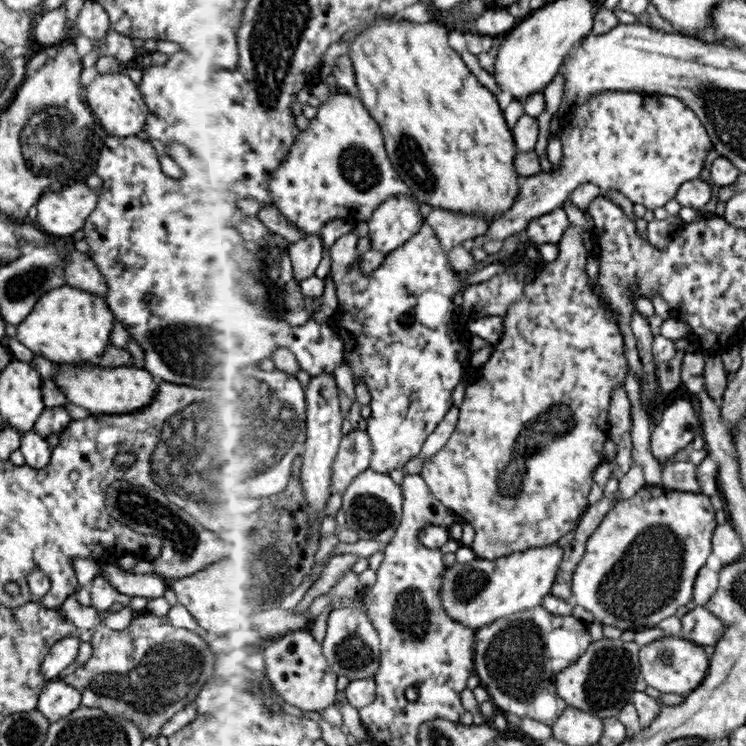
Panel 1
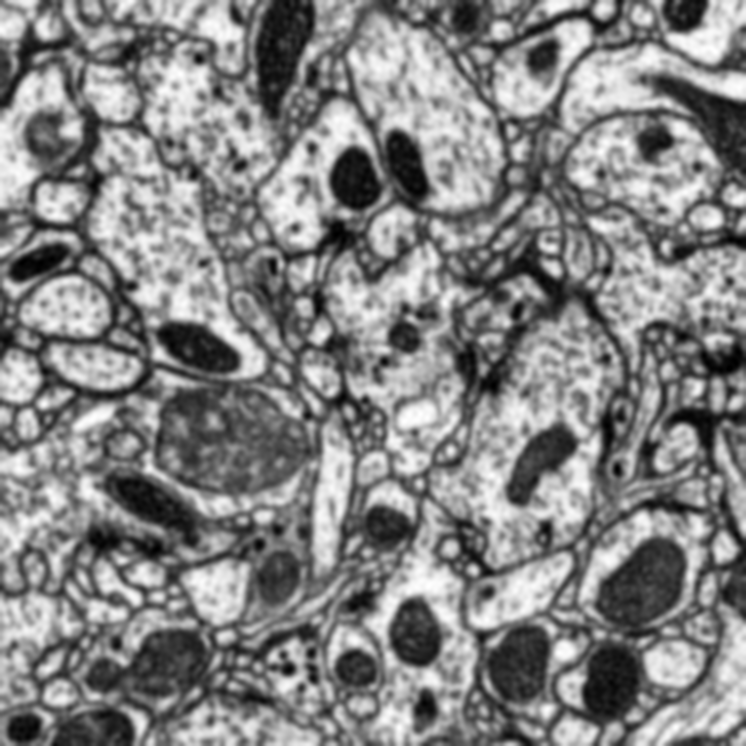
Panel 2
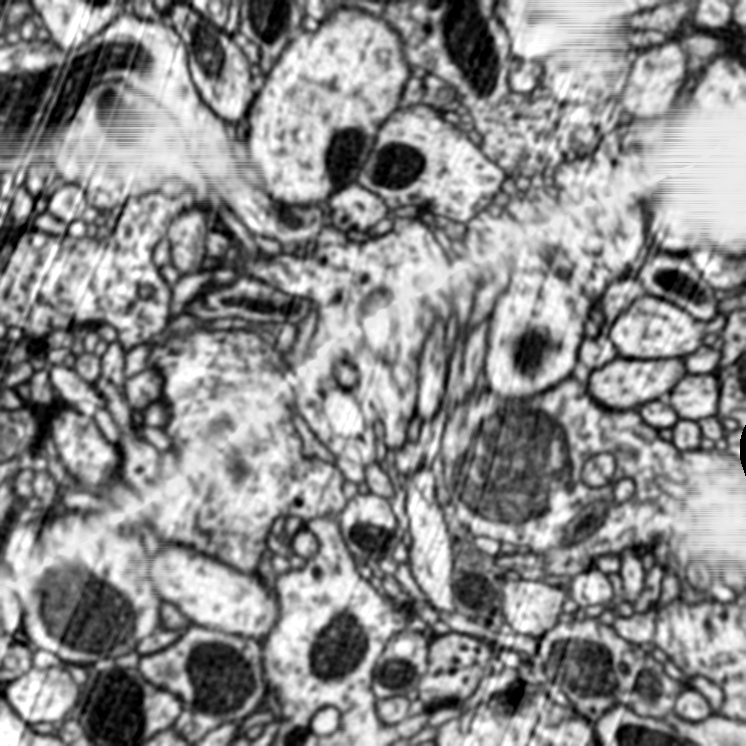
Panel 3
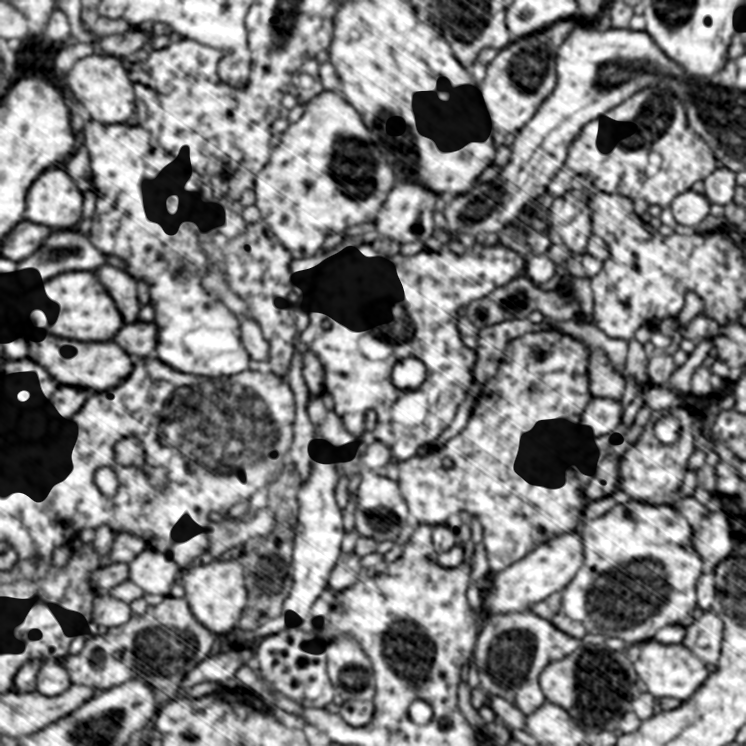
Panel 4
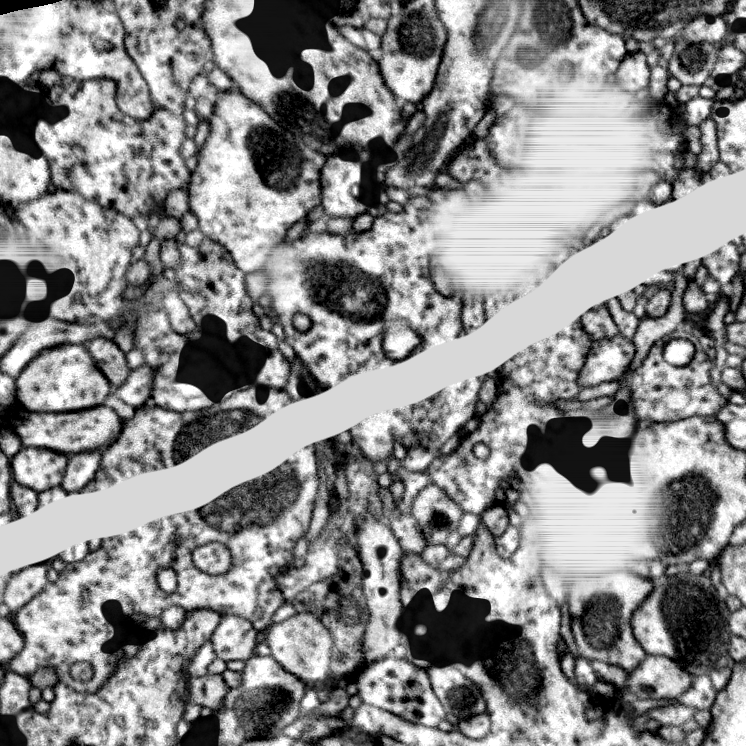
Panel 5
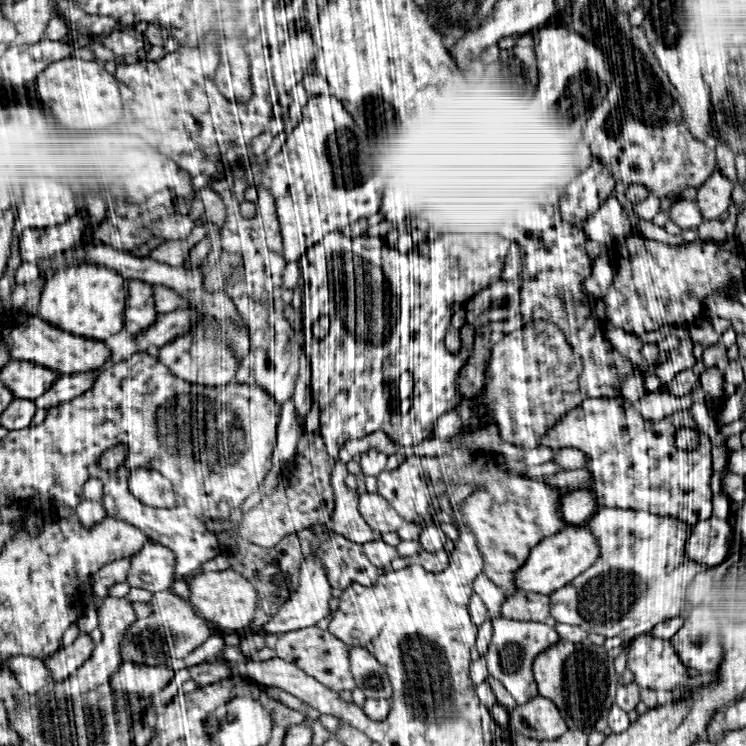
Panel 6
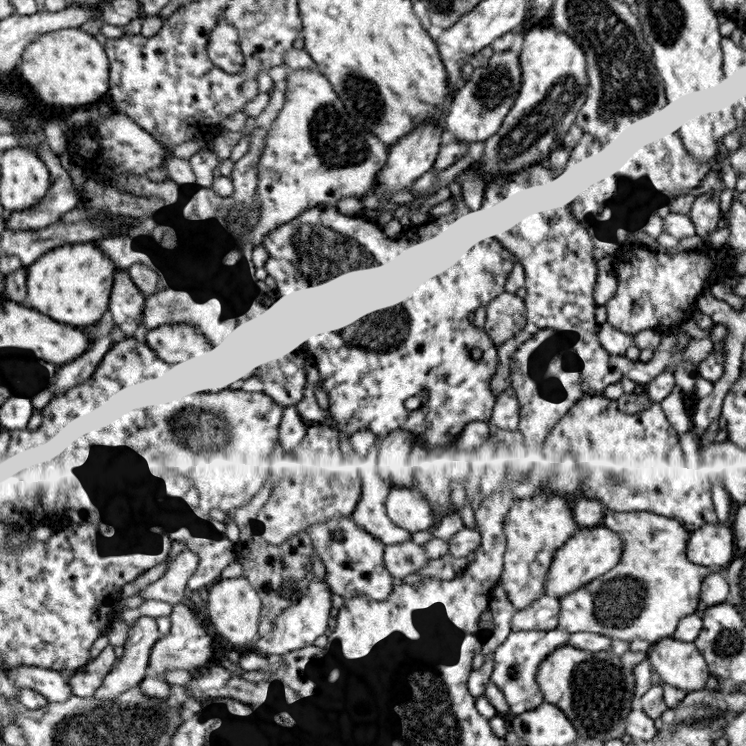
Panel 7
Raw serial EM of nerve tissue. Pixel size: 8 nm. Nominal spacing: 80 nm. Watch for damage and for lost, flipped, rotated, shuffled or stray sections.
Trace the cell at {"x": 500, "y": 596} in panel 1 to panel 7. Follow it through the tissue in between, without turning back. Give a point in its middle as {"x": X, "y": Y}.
{"x": 594, "y": 551}

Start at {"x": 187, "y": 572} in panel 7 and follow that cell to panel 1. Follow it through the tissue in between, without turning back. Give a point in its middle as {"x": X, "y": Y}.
{"x": 144, "y": 586}

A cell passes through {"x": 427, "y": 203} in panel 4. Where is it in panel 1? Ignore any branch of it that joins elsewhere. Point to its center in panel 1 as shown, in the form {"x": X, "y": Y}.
{"x": 393, "y": 223}

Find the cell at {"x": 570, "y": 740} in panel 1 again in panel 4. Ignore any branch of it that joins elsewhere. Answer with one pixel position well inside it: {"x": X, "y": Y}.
{"x": 550, "y": 726}

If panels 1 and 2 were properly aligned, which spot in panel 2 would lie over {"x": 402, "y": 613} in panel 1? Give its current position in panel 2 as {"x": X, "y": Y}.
{"x": 408, "y": 625}

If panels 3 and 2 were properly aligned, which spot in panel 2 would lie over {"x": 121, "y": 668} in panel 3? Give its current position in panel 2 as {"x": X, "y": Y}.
{"x": 601, "y": 641}

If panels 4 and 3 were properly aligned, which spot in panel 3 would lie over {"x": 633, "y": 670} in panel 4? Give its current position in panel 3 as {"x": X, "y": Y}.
{"x": 80, "y": 693}

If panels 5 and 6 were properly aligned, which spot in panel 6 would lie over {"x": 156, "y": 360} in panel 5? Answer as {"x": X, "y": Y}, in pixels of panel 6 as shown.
{"x": 179, "y": 314}

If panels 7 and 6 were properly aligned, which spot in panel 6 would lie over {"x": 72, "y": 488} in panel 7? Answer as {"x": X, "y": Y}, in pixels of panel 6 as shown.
{"x": 43, "y": 477}

